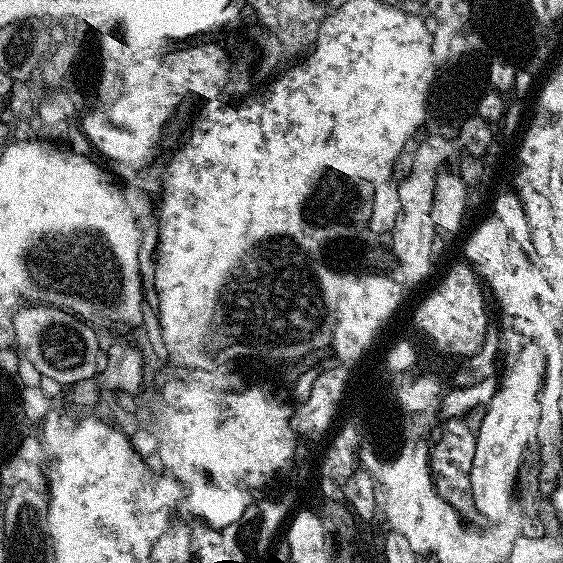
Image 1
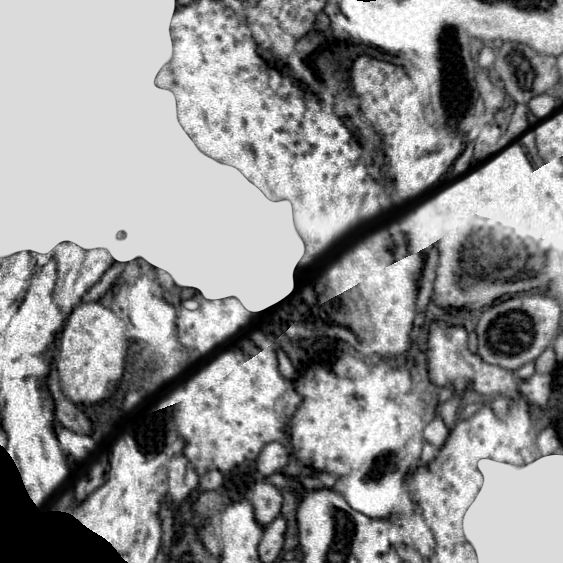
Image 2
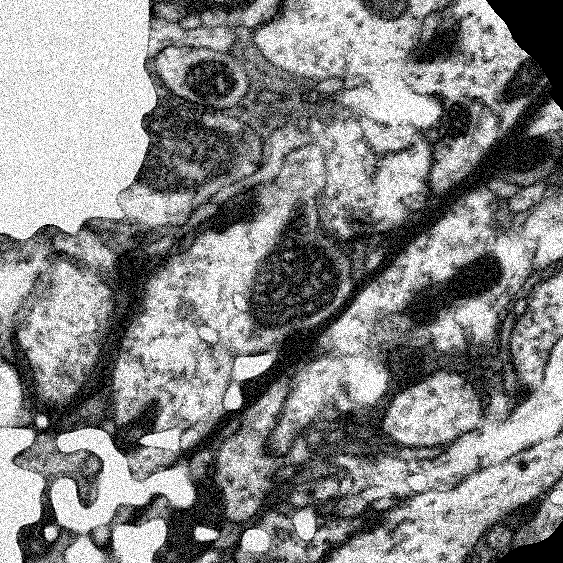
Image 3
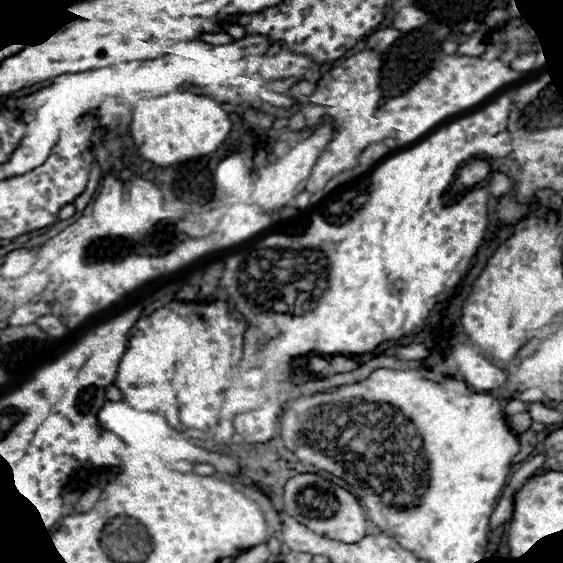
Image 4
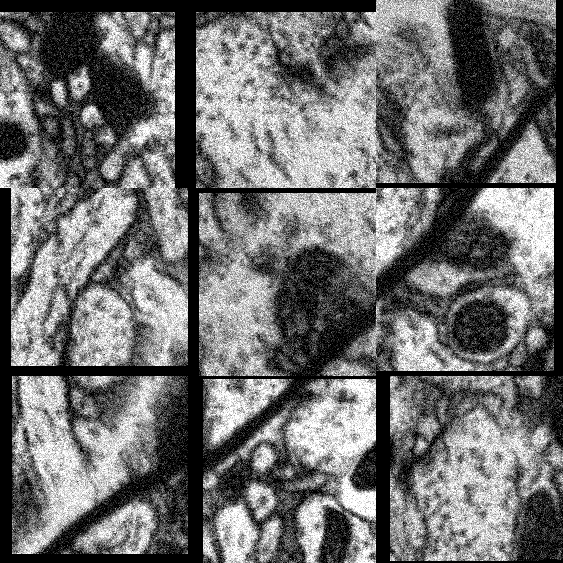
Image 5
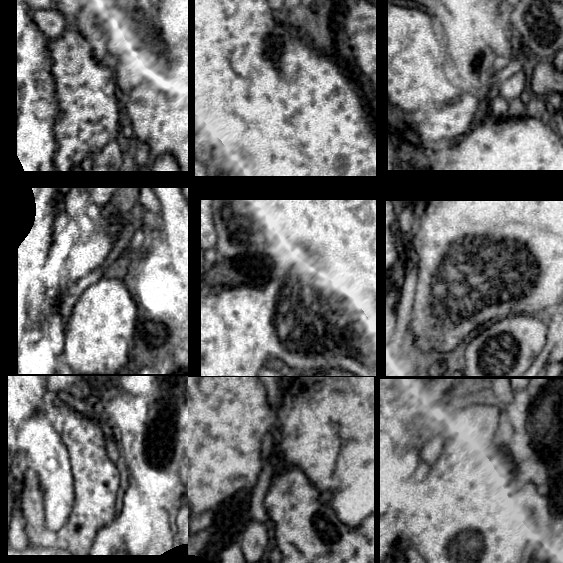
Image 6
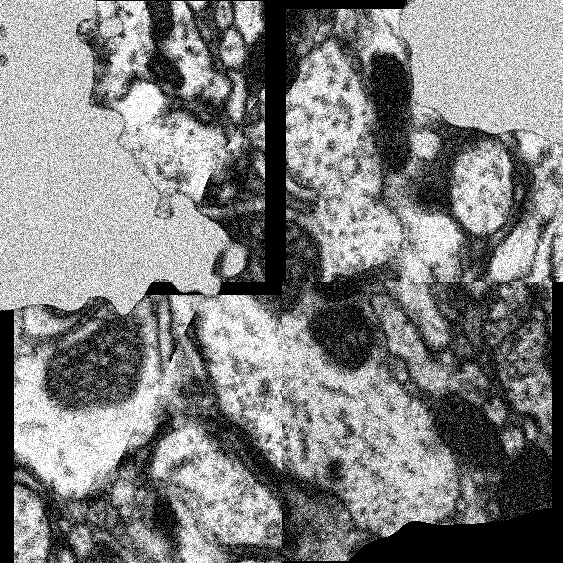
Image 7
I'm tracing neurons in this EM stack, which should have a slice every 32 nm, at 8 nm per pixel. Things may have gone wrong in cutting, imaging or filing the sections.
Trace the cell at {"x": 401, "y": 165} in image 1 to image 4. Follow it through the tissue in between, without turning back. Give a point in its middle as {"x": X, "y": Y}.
{"x": 375, "y": 151}

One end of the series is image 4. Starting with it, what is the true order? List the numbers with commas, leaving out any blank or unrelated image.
4, 3, 6, 7, 1, 2, 5

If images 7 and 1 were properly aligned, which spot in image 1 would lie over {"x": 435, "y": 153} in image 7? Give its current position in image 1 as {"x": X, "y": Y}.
{"x": 407, "y": 344}

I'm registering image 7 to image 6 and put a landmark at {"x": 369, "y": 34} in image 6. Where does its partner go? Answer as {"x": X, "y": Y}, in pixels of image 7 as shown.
{"x": 268, "y": 521}

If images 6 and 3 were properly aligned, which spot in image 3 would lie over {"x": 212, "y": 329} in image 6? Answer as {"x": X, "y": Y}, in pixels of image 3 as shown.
{"x": 346, "y": 323}

